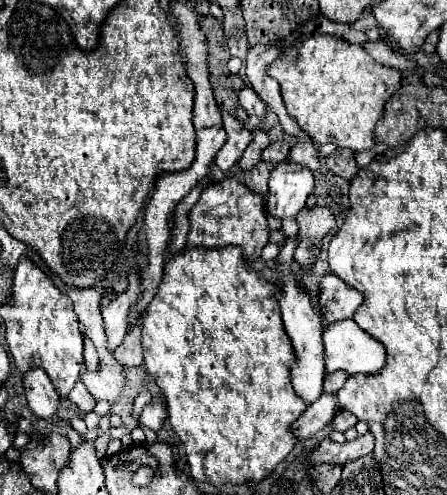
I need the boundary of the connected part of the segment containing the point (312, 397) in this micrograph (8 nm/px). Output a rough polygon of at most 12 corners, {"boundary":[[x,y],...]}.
{"boundary":[[298,239],[280,249],[276,295],[296,351],[292,387],[306,405],[326,375],[322,321],[290,271]]}

